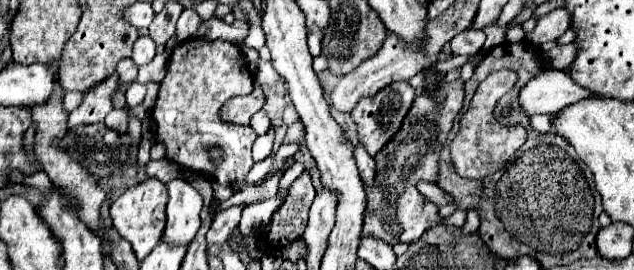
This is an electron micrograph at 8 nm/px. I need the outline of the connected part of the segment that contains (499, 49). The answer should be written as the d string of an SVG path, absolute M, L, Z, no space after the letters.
M503 42L495 48L491 48L483 56L483 62L475 68L473 78L465 82L465 99L461 114L468 110L479 82L499 68L515 70L519 74L519 86L523 86L531 76L537 76L537 70L541 70L539 52L533 46L529 48L527 42L519 42L519 44Z

